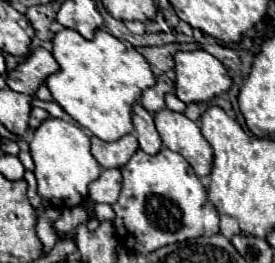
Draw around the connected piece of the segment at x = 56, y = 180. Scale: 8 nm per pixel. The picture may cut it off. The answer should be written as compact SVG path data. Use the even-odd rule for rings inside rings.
M47 118L33 132L33 138L29 140L29 152L35 162L37 194L45 204L53 208L65 206L65 210L85 204L87 186L101 174L101 166L89 150L89 138L77 124L59 118Z

